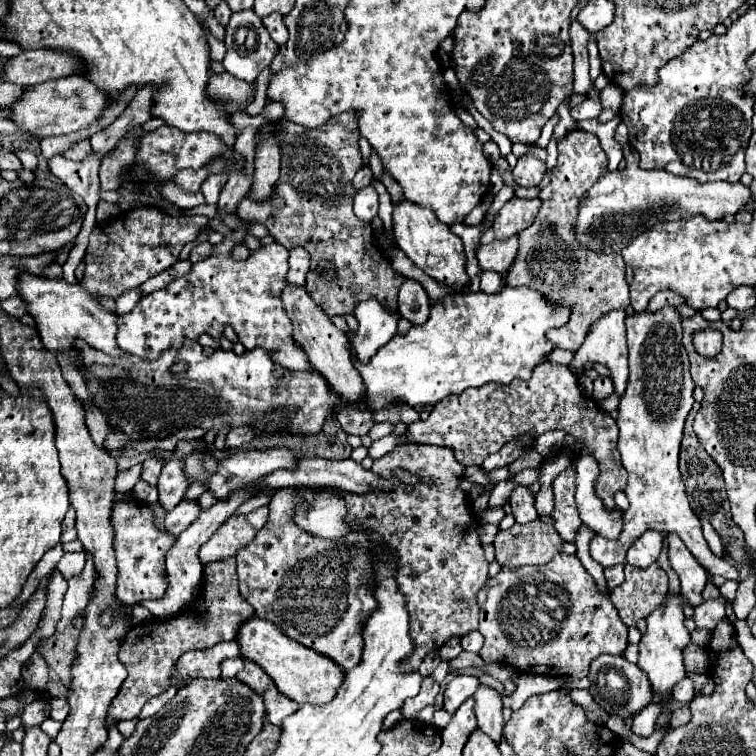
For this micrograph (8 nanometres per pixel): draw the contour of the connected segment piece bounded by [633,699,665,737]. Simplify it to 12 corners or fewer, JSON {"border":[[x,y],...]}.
{"border":[[665,701],[655,703],[633,719],[633,733],[647,737],[655,729],[655,719]]}

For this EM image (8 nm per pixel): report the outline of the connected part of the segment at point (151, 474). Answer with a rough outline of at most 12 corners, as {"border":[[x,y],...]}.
{"border":[[155,457],[143,463],[141,481],[157,485],[163,463]]}

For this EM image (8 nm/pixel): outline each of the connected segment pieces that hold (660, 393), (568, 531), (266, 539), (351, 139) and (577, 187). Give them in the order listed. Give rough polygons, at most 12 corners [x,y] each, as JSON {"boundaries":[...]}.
{"boundaries":[[[675,307],[625,319],[629,381],[617,449],[629,473],[621,537],[591,539],[603,567],[647,529],[715,557],[677,465],[695,389]],[[575,461],[553,482],[555,531],[567,543],[583,521],[575,503]],[[291,525],[237,553],[257,617],[347,671],[361,661],[369,541]],[[355,111],[321,129],[281,125],[273,197],[237,213],[311,255],[307,293],[327,315],[405,277],[381,269],[353,213],[363,167]],[[593,133],[557,141],[557,165],[505,285],[571,307],[549,341],[577,351],[589,325],[629,307],[621,255],[573,233],[607,171]]]}

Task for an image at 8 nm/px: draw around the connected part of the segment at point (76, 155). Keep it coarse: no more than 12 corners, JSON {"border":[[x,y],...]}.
{"border":[[79,139],[63,153],[63,157],[81,161],[89,149],[89,139]]}

